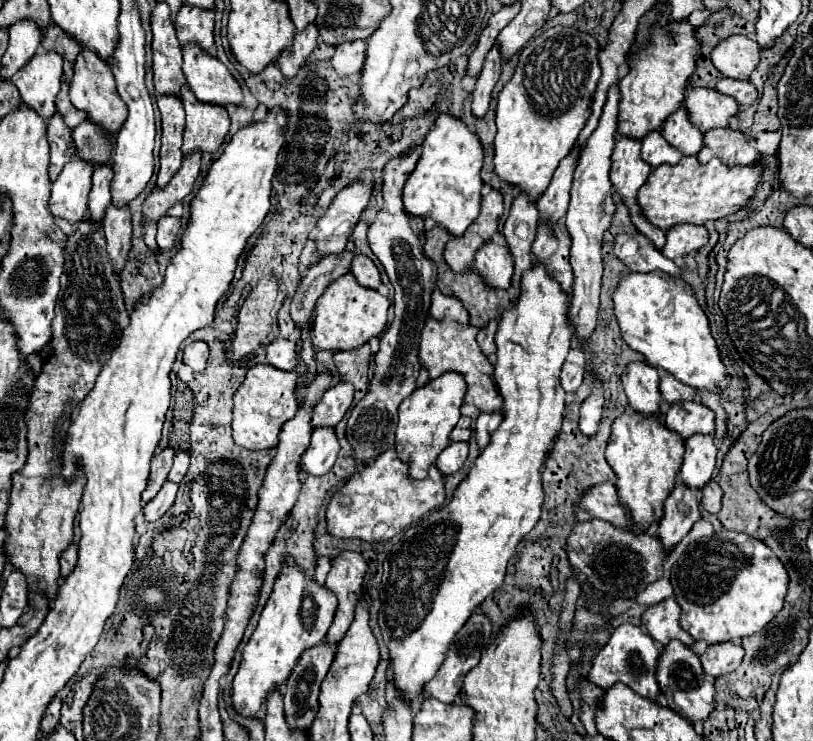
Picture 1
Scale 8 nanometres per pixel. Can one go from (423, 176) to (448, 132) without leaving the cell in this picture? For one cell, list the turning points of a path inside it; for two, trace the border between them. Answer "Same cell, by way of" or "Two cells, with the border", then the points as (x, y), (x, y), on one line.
Same cell, by way of (435, 155)

